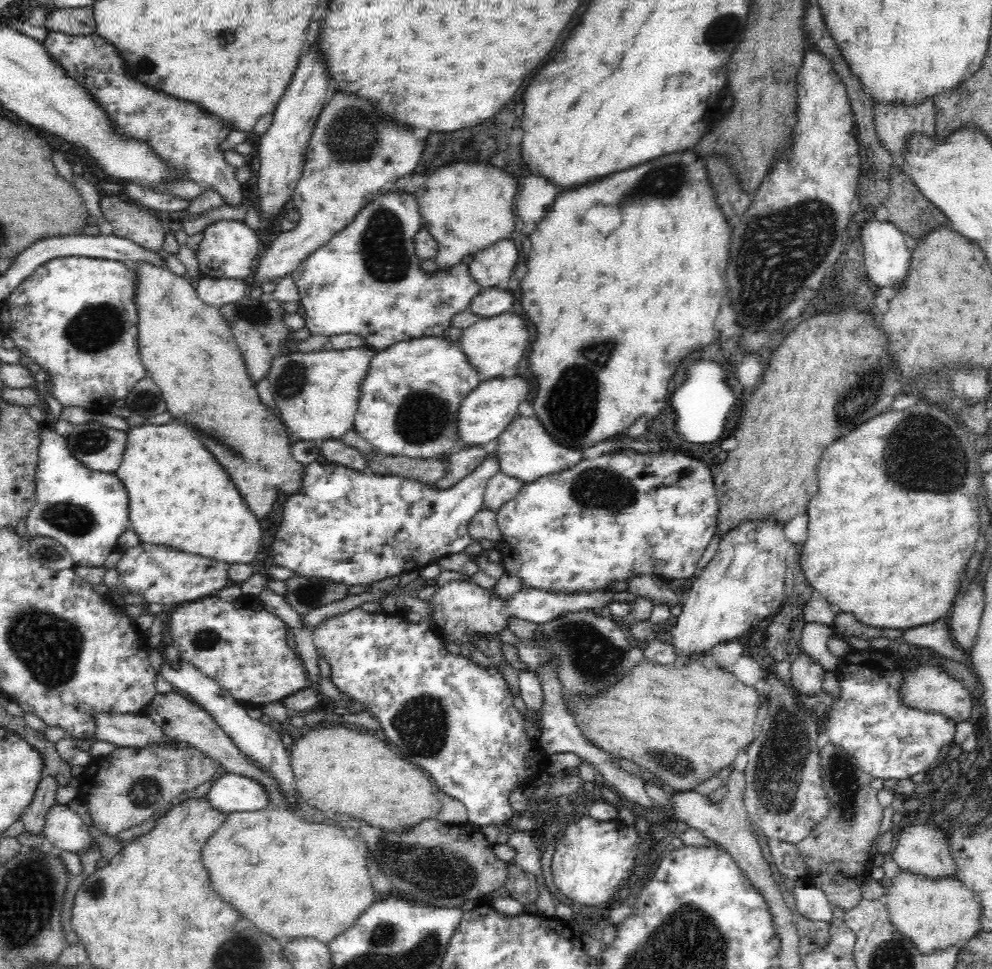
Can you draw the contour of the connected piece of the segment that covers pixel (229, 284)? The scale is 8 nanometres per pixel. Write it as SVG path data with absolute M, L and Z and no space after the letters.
M212 279L198 280L197 294L205 303L214 307L236 303L248 295L251 287L249 281L242 279Z

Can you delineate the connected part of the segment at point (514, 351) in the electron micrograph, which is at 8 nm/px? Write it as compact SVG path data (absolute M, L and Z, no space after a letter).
M499 314L490 318L479 318L472 326L458 332L459 346L472 367L478 369L480 382L500 376L504 370L514 368L529 350L530 334L524 318L516 314Z

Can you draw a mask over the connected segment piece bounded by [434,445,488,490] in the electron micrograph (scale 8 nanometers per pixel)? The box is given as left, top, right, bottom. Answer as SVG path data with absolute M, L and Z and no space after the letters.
M483 445L458 447L449 454L446 476L436 482L434 486L440 490L446 490L450 486L454 486L462 478L472 473L473 470L476 470L487 456L488 452Z

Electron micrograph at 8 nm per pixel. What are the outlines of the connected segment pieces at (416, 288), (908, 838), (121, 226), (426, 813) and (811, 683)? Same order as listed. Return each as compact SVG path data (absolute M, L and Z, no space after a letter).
M394 190L387 191L386 194L379 195L378 198L374 198L372 202L369 202L354 216L354 220L338 231L338 234L334 235L332 240L323 244L320 248L317 248L310 256L304 258L298 268L291 272L292 279L296 287L298 287L298 294L300 295L300 305L304 307L305 313L305 332L311 335L322 335L328 338L334 337L340 334L354 334L359 335L362 339L366 339L366 346L374 349L376 352L384 350L386 347L393 346L395 343L403 342L404 340L410 340L414 338L426 338L428 337L440 337L440 334L450 328L450 322L452 322L452 316L468 311L470 302L480 294L481 290L479 285L471 278L469 272L469 265L460 262L454 266L452 270L448 272L440 272L436 270L433 273L427 273L420 268L421 260L418 259L415 251L415 242L413 238L417 236L418 230L423 227L422 217L418 210L418 203L415 195L408 194L406 191Z
M920 818L900 834L891 858L901 870L908 870L910 874L921 874L926 878L956 875L956 865L944 833L924 822L926 820Z
M99 195L100 214L104 216L104 220L110 222L113 227L113 234L120 238L127 238L134 242L135 245L142 247L142 249L150 250L154 253L160 253L162 243L164 242L164 228L158 222L158 218L154 218L152 214L144 212L138 206L130 206L130 201L120 200L118 196L103 196Z
M346 727L312 730L294 744L289 756L300 797L310 807L324 813L334 810L352 818L362 818L364 822L370 822L370 826L378 826L382 830L400 830L414 826L426 818L435 819L435 815L441 810L440 799L436 796L438 790L424 776L422 768L398 758L376 736L358 734L346 730Z
M801 648L794 658L794 662L791 663L790 685L796 694L816 695L822 690L822 682L824 682L826 672L824 667L808 658Z

